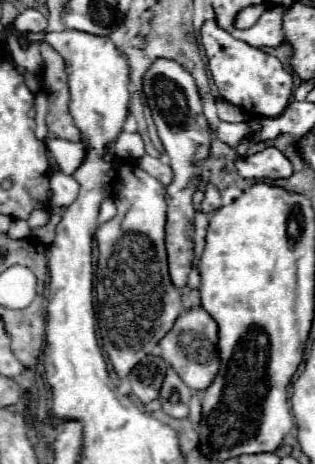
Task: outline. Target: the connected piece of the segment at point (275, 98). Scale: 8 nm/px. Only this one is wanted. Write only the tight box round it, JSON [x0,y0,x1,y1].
[201,20,293,118]

